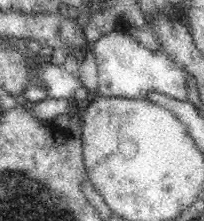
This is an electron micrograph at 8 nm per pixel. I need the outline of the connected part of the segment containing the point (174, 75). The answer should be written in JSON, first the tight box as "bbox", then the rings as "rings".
{"bbox":[87,30,187,101],"rings":[[[113,30],[87,46],[95,55],[98,66],[100,96],[147,100],[147,93],[160,92],[187,101],[187,72],[165,52],[143,46],[135,37],[122,30]]]}

